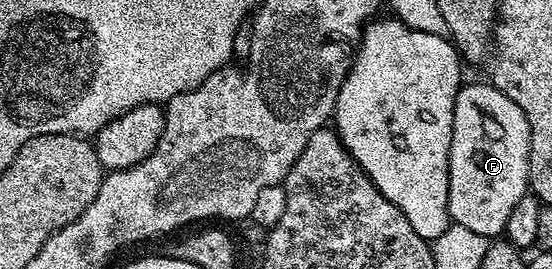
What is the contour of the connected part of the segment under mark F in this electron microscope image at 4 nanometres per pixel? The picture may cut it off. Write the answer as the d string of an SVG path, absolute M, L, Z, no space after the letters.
M494 82L487 83L471 83L460 86L457 97L455 98L455 112L453 113L453 137L451 138L451 176L449 177L449 201L447 202L447 212L451 215L454 222L465 225L465 229L473 229L473 233L481 233L488 237L499 237L504 234L507 222L509 221L509 213L513 213L513 205L517 205L517 201L521 201L521 197L528 194L529 191L529 172L531 162L529 161L529 149L531 148L531 130L529 129L529 121L525 117L525 113L521 113L521 109L513 101L509 101L509 97L505 97L505 93L501 93L501 89L497 89Z

